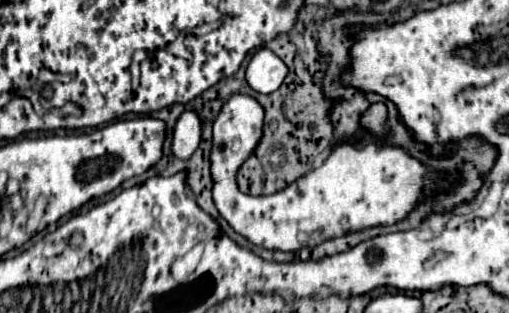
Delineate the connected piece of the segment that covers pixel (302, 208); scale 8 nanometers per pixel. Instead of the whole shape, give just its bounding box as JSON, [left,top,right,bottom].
[212,94,452,250]

